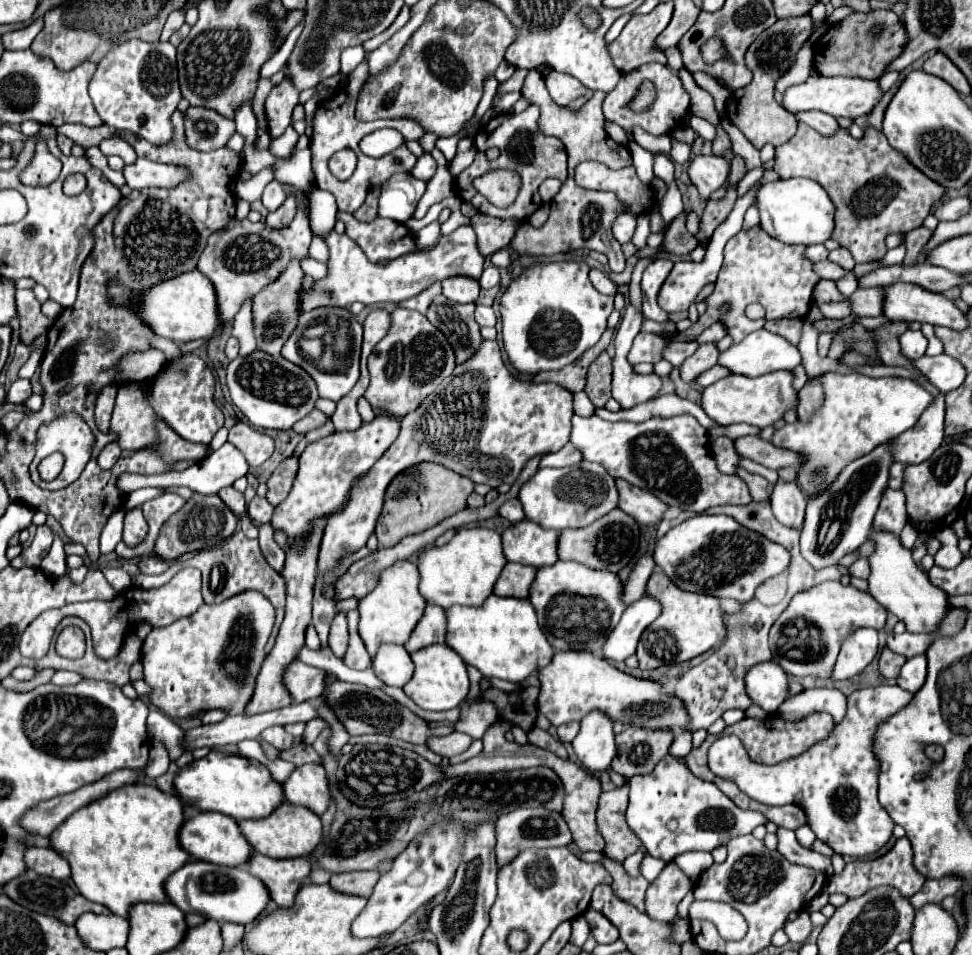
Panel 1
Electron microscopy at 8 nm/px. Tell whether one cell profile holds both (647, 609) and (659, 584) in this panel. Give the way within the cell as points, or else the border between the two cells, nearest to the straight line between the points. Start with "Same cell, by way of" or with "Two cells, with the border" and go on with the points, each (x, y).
Two cells, with the border (636, 653), (642, 632), (658, 618), (661, 612), (661, 604), (655, 598), (645, 595)

